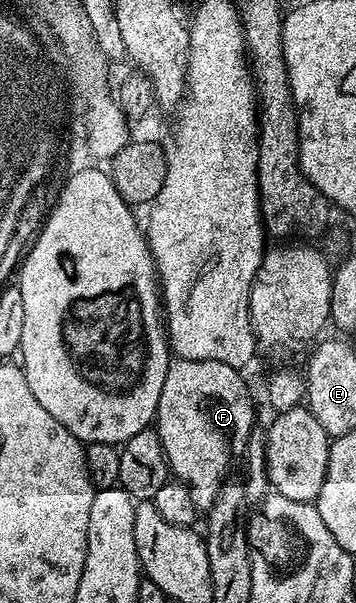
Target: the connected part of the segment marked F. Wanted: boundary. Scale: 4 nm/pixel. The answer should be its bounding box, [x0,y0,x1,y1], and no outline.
[155,359,254,510]

